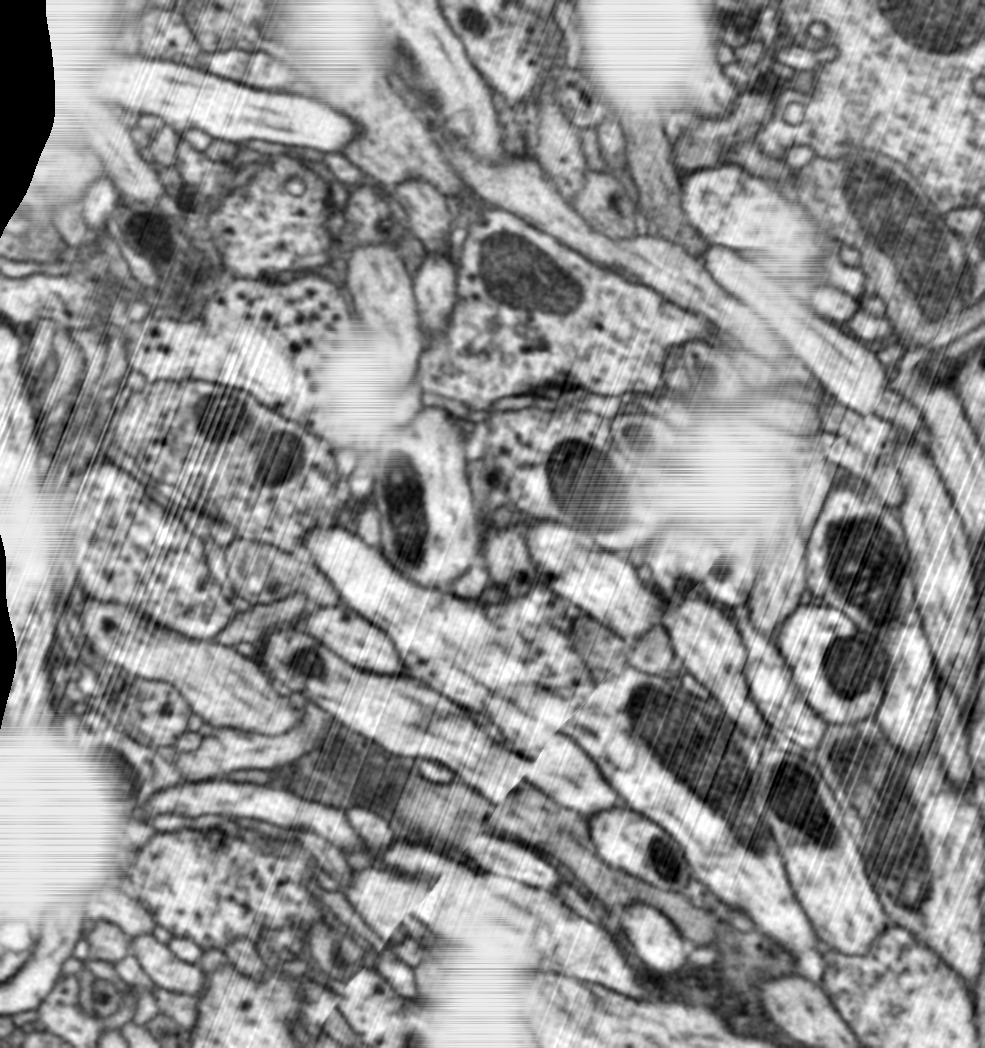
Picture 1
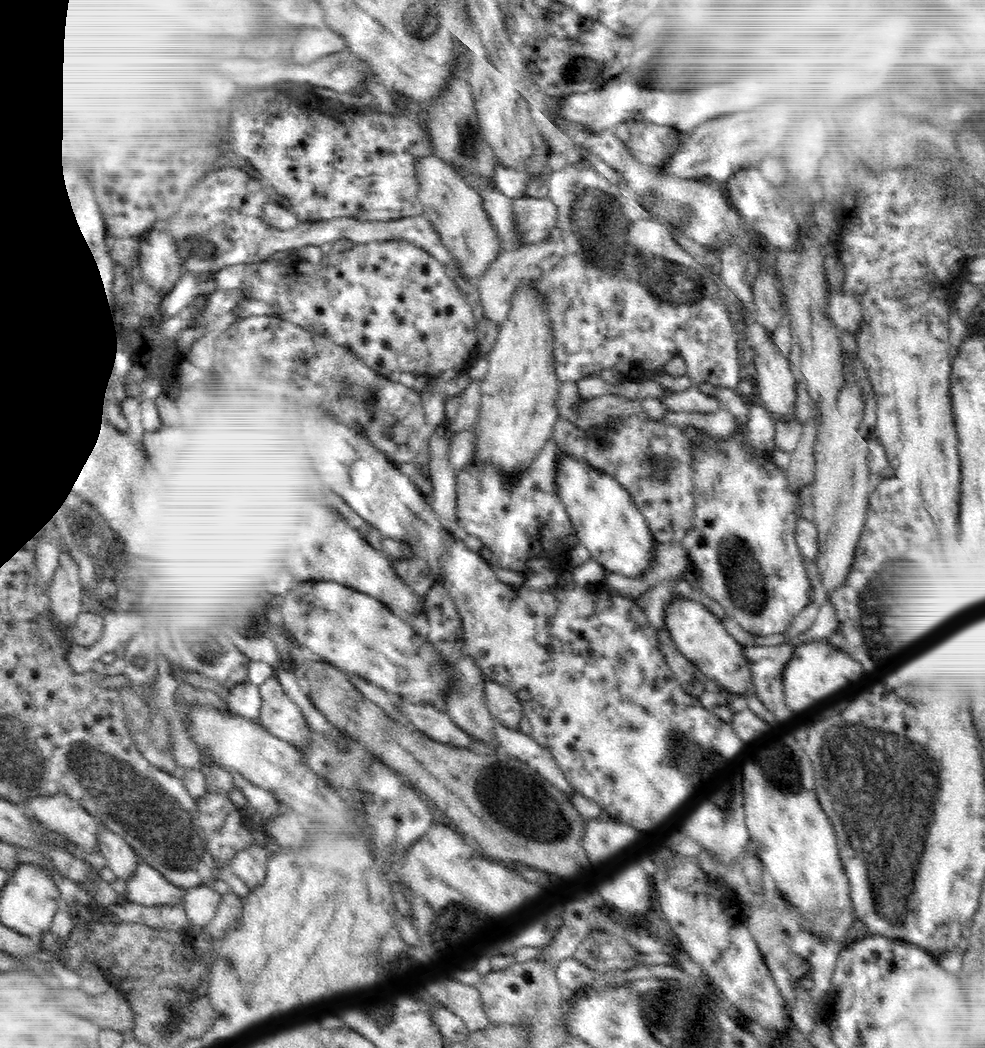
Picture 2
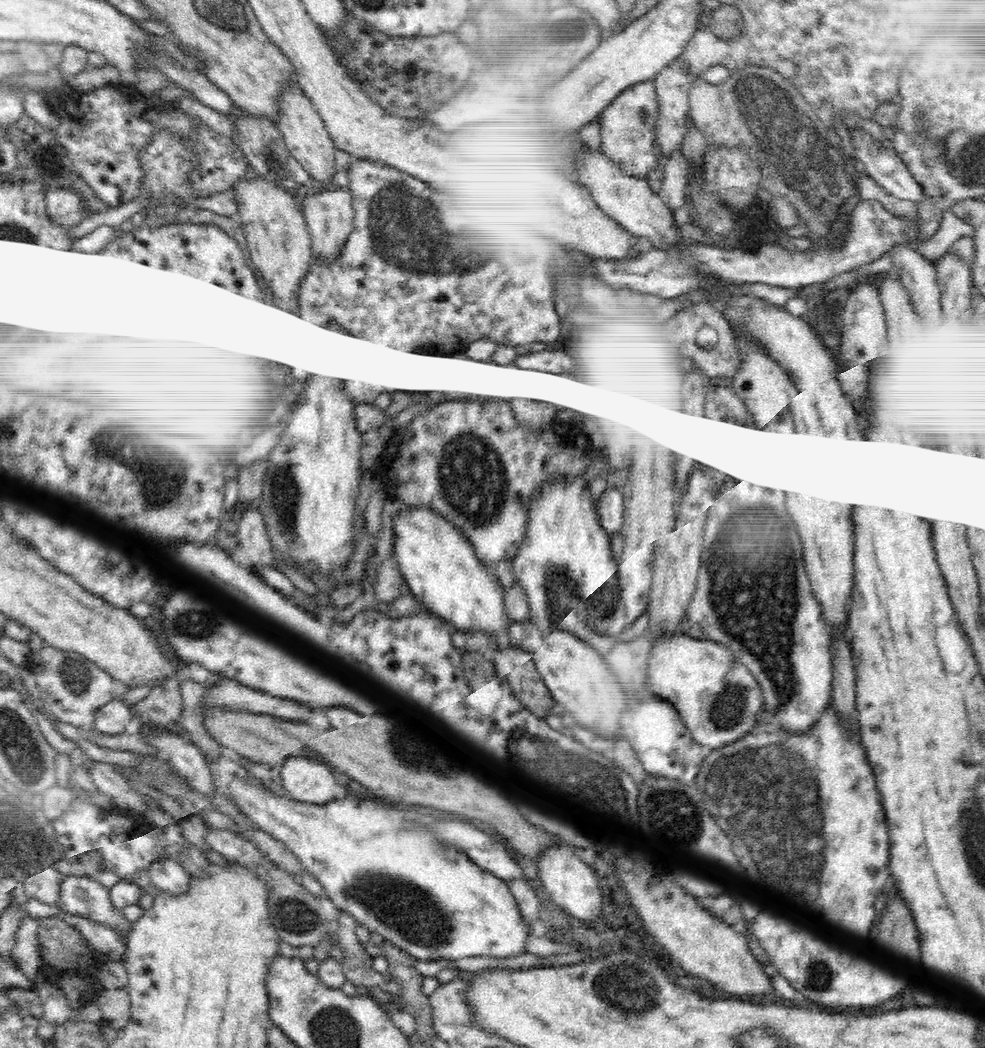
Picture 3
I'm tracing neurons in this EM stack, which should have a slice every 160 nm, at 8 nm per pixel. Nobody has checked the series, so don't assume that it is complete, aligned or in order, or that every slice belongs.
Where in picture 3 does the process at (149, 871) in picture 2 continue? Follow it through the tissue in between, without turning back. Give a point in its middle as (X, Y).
(83, 896)

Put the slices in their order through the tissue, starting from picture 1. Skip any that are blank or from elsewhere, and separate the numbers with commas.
1, 3, 2

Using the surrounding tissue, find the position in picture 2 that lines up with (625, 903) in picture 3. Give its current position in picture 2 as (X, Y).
(677, 932)

